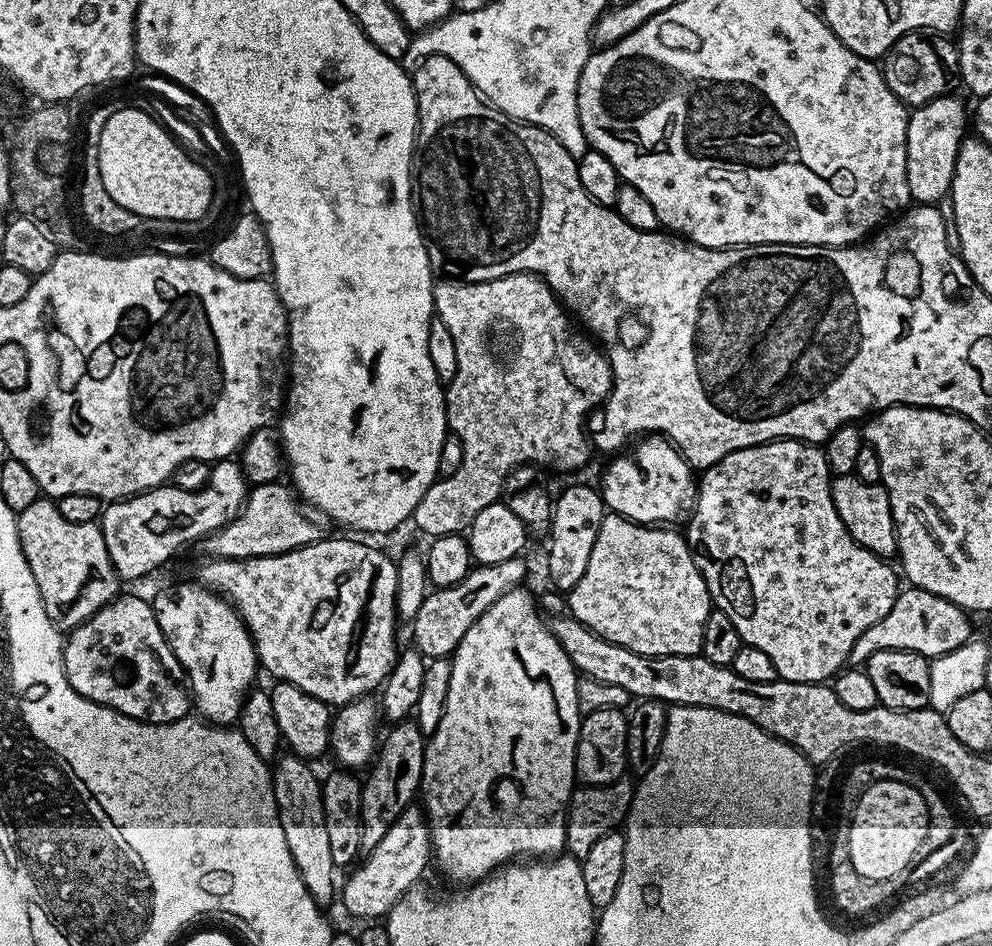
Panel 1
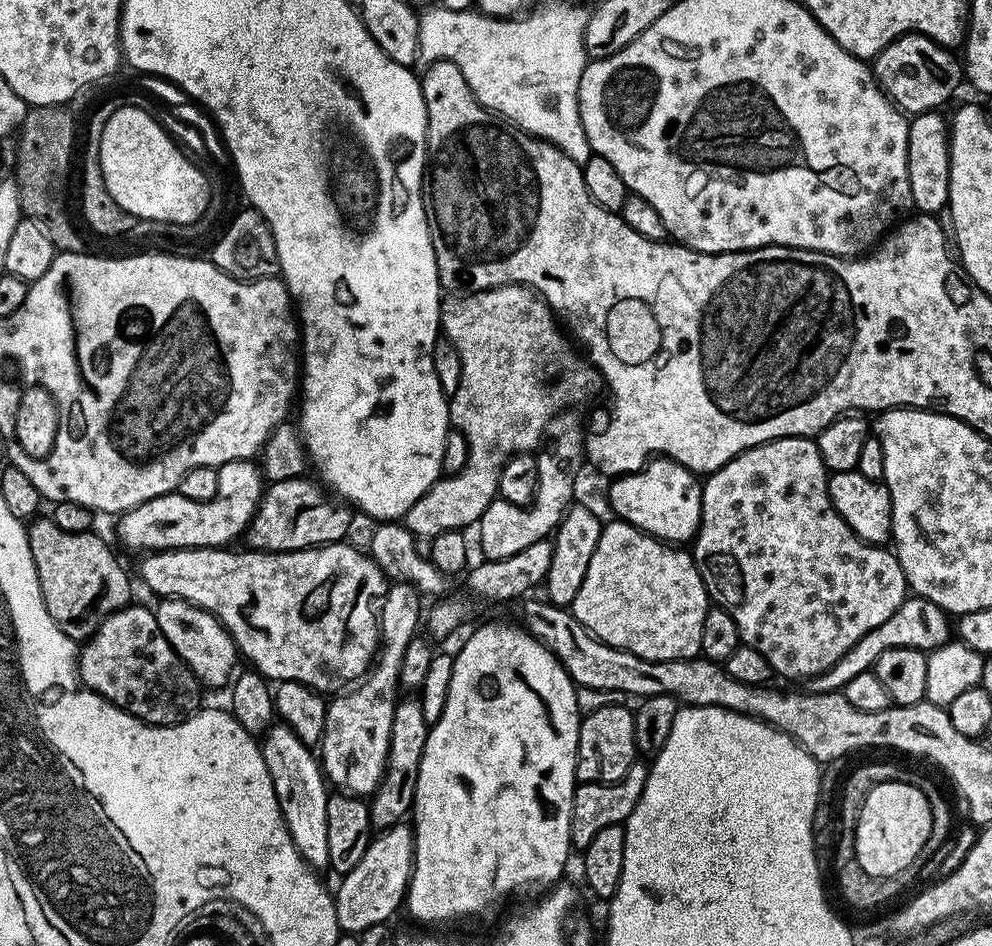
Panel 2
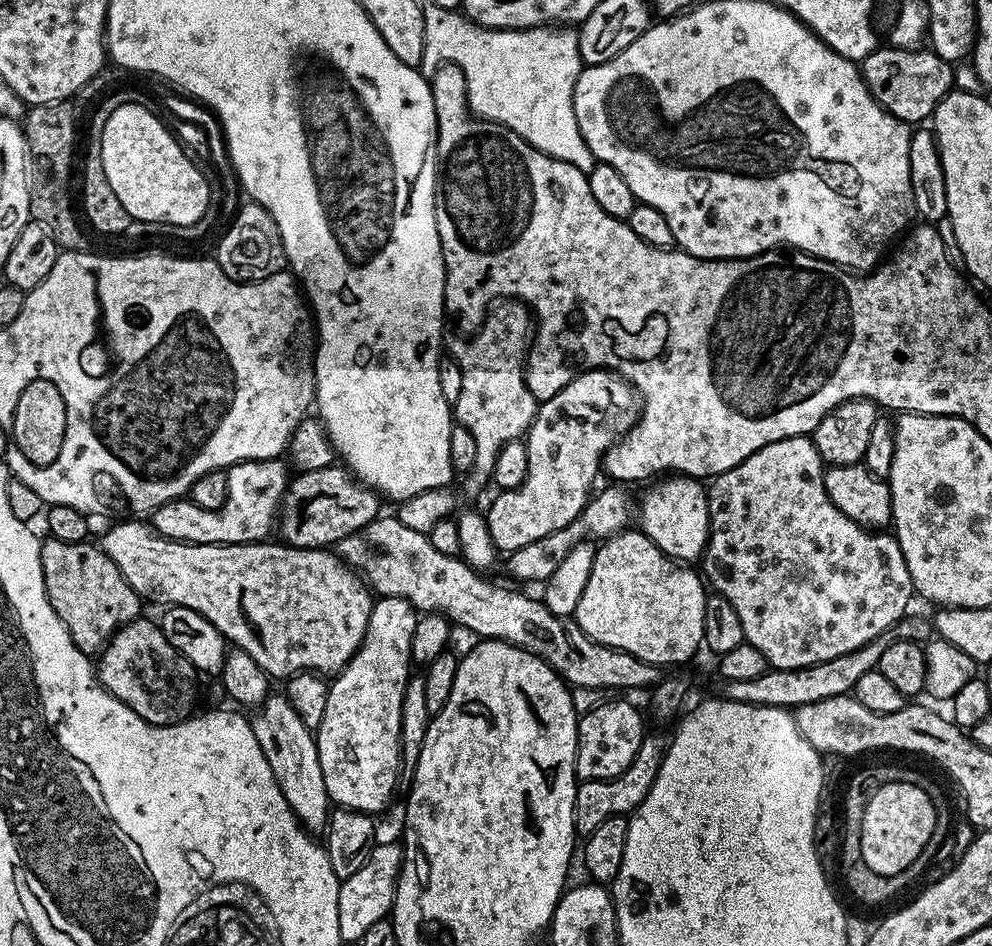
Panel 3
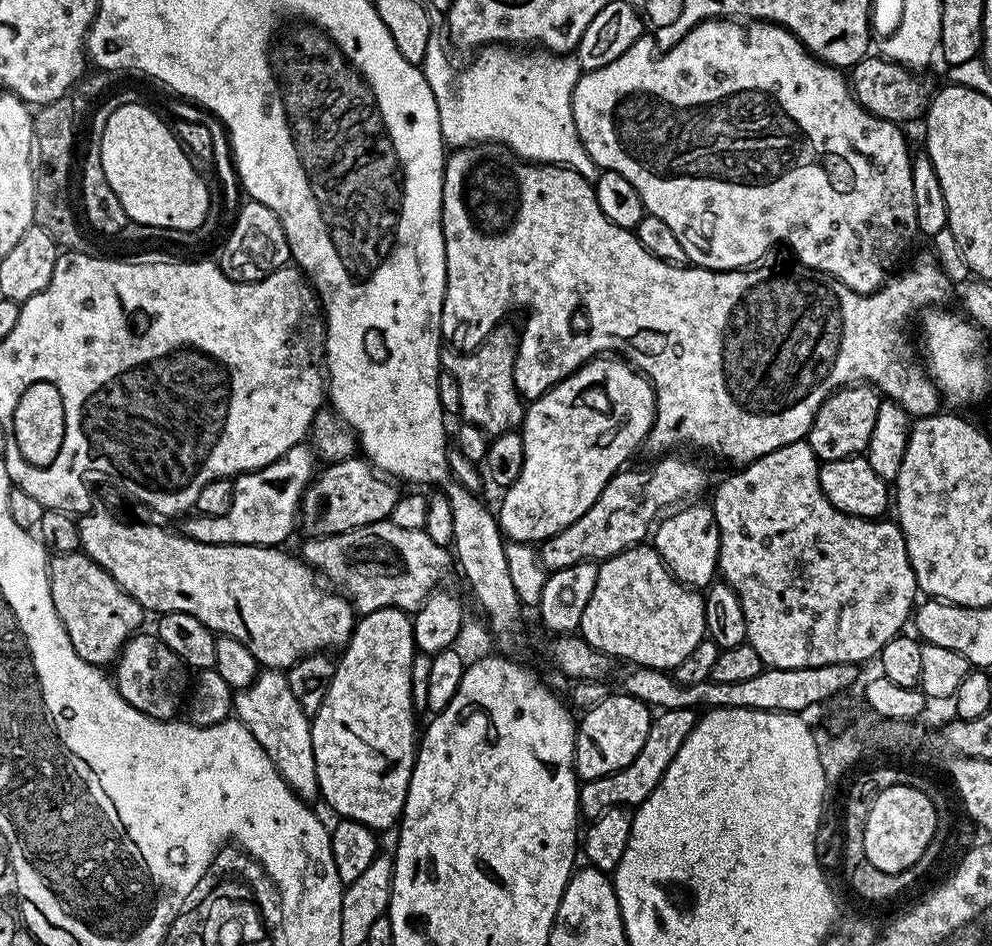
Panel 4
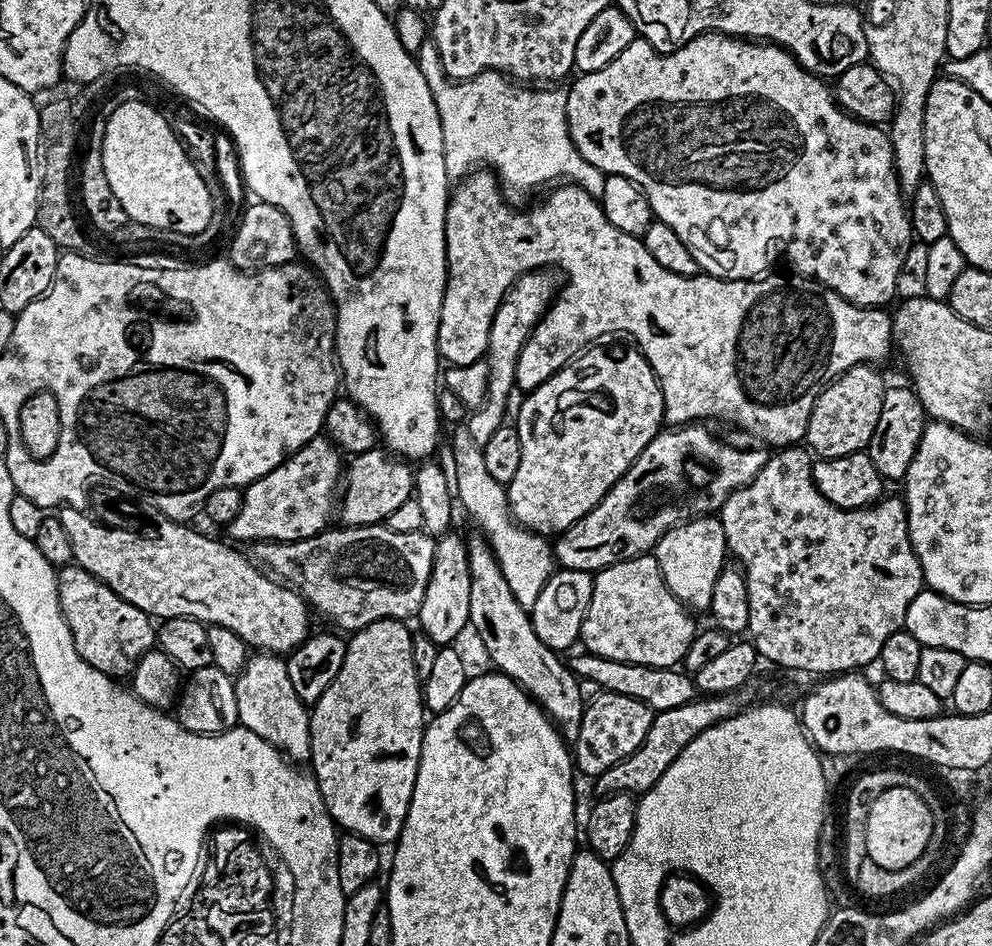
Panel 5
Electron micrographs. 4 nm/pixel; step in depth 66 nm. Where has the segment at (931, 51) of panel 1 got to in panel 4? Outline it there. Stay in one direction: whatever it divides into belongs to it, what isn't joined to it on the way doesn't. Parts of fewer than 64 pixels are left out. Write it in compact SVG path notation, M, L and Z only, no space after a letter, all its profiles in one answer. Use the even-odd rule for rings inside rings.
M869 54L852 65L850 83L852 94L857 102L870 114L888 120L891 124L907 125L907 120L919 121L925 115L930 99L930 88L917 74L905 64L895 64L893 60L879 54Z

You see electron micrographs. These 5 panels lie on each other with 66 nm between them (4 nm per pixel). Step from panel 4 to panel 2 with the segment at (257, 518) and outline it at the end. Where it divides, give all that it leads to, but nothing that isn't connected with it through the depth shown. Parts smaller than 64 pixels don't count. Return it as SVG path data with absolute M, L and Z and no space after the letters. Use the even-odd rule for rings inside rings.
M231 460L219 467L218 494L210 502L194 502L179 490L150 498L142 506L123 513L116 524L116 536L139 554L164 552L168 548L223 548L245 535L263 496L266 481L252 460Z

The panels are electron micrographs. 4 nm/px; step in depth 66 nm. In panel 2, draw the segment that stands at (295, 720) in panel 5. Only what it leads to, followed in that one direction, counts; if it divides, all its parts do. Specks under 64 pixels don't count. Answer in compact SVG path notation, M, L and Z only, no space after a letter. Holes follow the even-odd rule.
M283 722L273 723L264 733L262 751L266 770L270 770L270 778L274 782L274 794L278 798L284 825L298 854L311 868L327 869L330 849L326 835L326 802L330 788L317 753Z

